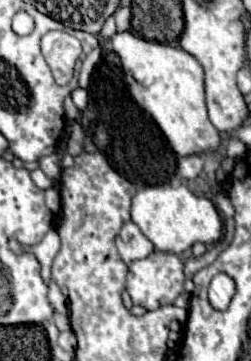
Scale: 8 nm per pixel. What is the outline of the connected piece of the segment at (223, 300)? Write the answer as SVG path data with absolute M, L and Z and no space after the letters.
M217 274L210 283L210 304L217 310L229 308L229 302L235 294L235 284L227 274Z

